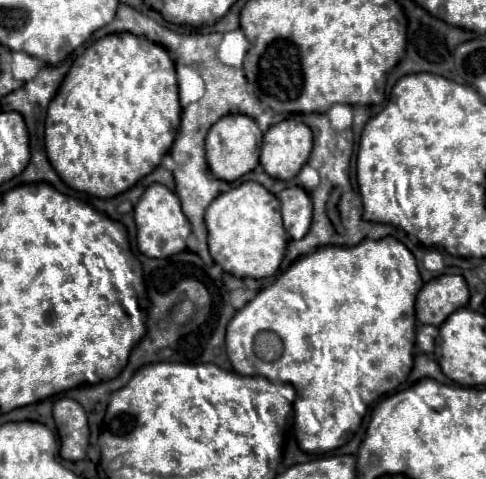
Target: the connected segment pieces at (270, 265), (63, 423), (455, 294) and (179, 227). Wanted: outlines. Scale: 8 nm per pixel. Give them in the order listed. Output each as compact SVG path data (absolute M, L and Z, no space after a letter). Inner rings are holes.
M244 181L238 187L218 195L206 209L208 247L214 261L234 277L272 277L286 251L286 233L280 217L278 199L260 183Z
M62 397L54 403L54 421L60 435L60 457L66 461L80 461L88 447L88 423L86 413L74 399Z
M440 275L424 283L416 297L416 319L422 325L438 327L444 319L468 305L468 285L460 275Z
M152 183L144 191L138 205L134 207L134 223L136 223L138 249L146 257L164 259L164 257L170 257L170 255L186 249L186 241L188 241L188 235L190 235L190 223L180 209L178 197L168 187L160 185L160 183Z

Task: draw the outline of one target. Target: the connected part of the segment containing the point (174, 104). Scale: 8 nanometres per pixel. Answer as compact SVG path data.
M112 33L94 41L84 55L80 55L58 95L52 99L46 115L46 153L62 177L62 181L88 195L100 199L112 199L130 187L134 187L142 177L152 173L160 159L172 147L180 125L180 101L178 101L178 83L174 61L162 45L138 37L132 33Z

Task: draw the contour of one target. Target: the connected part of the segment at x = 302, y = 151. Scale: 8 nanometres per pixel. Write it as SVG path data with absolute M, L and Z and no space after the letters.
M284 119L264 133L260 165L274 179L294 179L312 151L312 131L308 125Z

